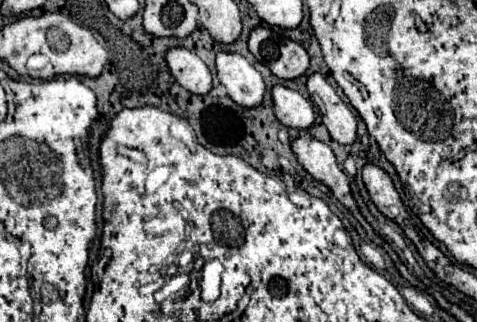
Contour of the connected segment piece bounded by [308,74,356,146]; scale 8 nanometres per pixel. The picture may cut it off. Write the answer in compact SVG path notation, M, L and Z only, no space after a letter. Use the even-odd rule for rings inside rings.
M312 74L308 78L308 92L312 94L312 102L318 106L324 126L330 136L342 144L350 146L356 142L356 116L342 102L342 98L334 92L334 88L324 80L322 74Z

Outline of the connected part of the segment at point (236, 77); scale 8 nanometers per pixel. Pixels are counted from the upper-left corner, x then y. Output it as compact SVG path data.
M218 52L216 70L220 84L228 90L228 96L244 108L256 108L264 100L266 84L262 74L240 54Z

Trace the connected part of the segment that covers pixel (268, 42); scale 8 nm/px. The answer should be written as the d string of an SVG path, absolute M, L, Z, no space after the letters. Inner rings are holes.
M254 28L248 38L248 48L260 64L282 80L300 78L310 66L310 58L300 44L276 34L270 28Z

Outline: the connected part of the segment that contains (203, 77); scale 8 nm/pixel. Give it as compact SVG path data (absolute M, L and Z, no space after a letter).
M172 48L166 54L168 68L176 82L184 86L188 92L206 96L212 90L212 74L208 66L186 48Z

